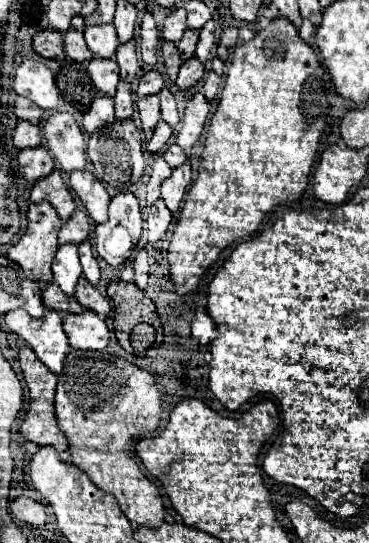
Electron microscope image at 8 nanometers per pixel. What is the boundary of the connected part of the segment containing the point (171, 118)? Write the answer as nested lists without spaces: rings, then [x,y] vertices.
[[[164,87],[160,93],[160,111],[162,111],[162,121],[166,121],[170,127],[178,127],[180,117],[178,117],[178,109],[176,109],[176,101],[174,95]]]

